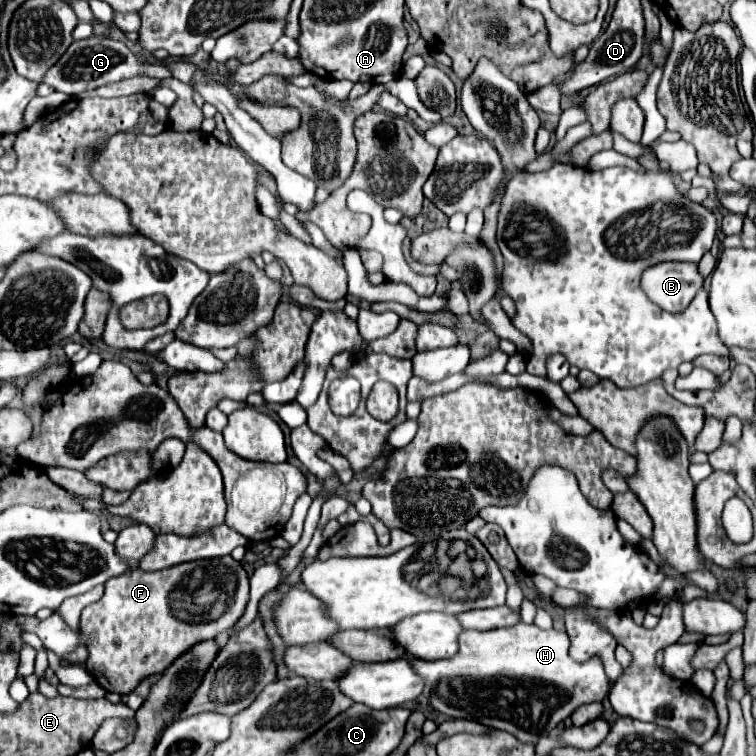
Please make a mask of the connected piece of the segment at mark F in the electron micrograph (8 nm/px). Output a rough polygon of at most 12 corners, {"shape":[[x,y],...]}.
{"shape":[[231,556],[105,582],[81,614],[87,672],[129,694],[233,628]]}

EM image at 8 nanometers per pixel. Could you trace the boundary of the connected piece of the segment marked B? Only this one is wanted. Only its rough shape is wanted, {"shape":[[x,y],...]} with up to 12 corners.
{"shape":[[659,262],[641,290],[667,312],[683,312],[703,288],[693,262]]}

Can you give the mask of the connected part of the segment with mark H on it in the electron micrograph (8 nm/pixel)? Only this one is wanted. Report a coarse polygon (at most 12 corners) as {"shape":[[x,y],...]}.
{"shape":[[535,624],[405,660],[451,718],[525,744],[601,702],[599,658]]}

